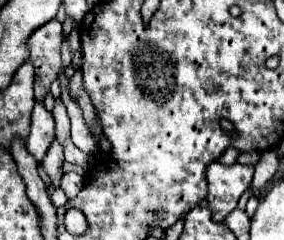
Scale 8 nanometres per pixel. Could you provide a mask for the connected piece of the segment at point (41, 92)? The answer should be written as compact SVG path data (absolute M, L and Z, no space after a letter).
M56 19L38 27L28 39L30 59L36 67L36 79L34 79L36 101L42 101L46 97L46 93L50 91L50 83L62 71L62 55L60 55L62 39L64 39L62 23Z

